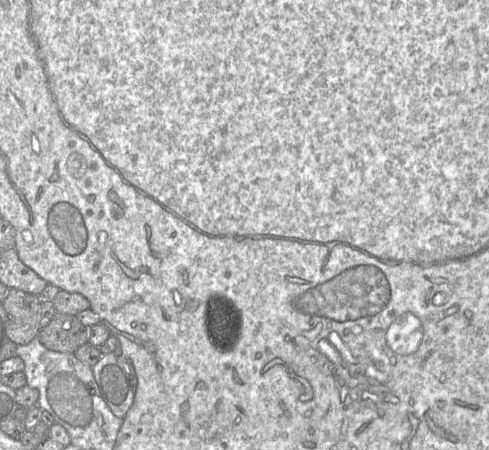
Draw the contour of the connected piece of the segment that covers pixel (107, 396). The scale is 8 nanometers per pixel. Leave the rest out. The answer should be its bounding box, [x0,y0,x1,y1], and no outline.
[92,353,137,419]

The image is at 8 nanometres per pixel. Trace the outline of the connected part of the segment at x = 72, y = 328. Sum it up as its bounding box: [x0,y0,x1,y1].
[37,313,89,353]

